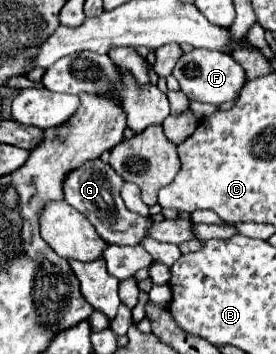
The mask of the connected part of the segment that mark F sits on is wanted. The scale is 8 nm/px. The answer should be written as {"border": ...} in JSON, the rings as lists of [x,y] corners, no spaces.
{"border":[[[193,49],[191,53],[183,53],[183,57],[177,61],[173,69],[173,77],[179,81],[181,91],[191,99],[191,101],[201,101],[201,103],[227,103],[235,101],[247,83],[243,67],[227,53],[223,51],[211,51],[211,49]]]}

